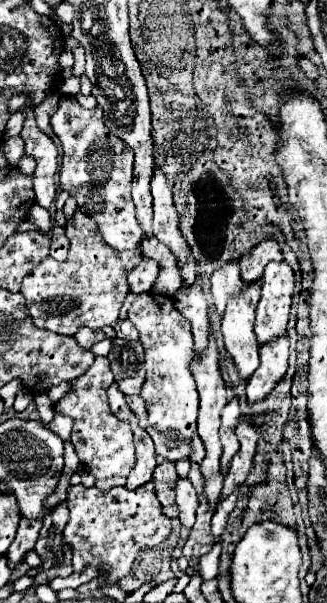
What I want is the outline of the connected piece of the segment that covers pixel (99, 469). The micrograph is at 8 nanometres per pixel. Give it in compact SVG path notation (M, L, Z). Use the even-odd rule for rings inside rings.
M99 356L95 364L85 372L85 376L79 376L71 382L71 392L63 396L55 410L61 414L69 414L75 424L71 432L71 442L75 446L75 452L81 460L81 464L95 476L95 478L107 478L107 476L129 476L133 464L135 464L135 446L133 446L133 434L129 420L117 418L107 404L107 384L113 384L113 374L109 370L109 360Z

